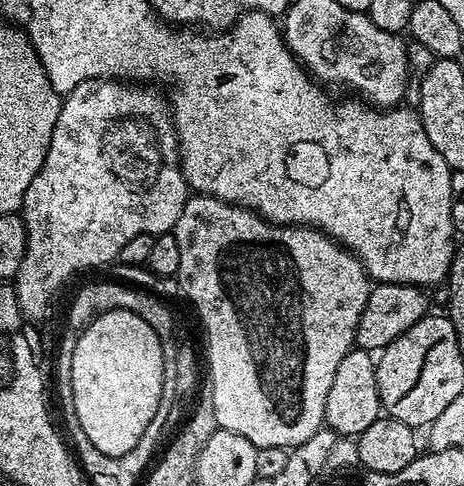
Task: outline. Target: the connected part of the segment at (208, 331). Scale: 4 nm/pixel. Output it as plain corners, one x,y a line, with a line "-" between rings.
202,194
188,195
173,231
177,238
177,246
181,249
177,283
191,299
192,306
199,311
199,320
203,323
204,334
207,335
207,372
211,375
209,391
219,427
233,430
233,434
241,434
241,438
249,438
249,442
253,442
257,449
277,446
290,450
301,442
313,438
313,434
324,427
325,398
329,398
329,386
333,386
337,366
341,366
341,358
345,358
345,354
349,354
352,348
356,347
355,330
361,318
361,310
365,310
369,291
369,277
359,257
352,256
342,244
332,240
327,233
320,232
317,228
273,224
249,208
241,208
238,204
226,204
216,196

